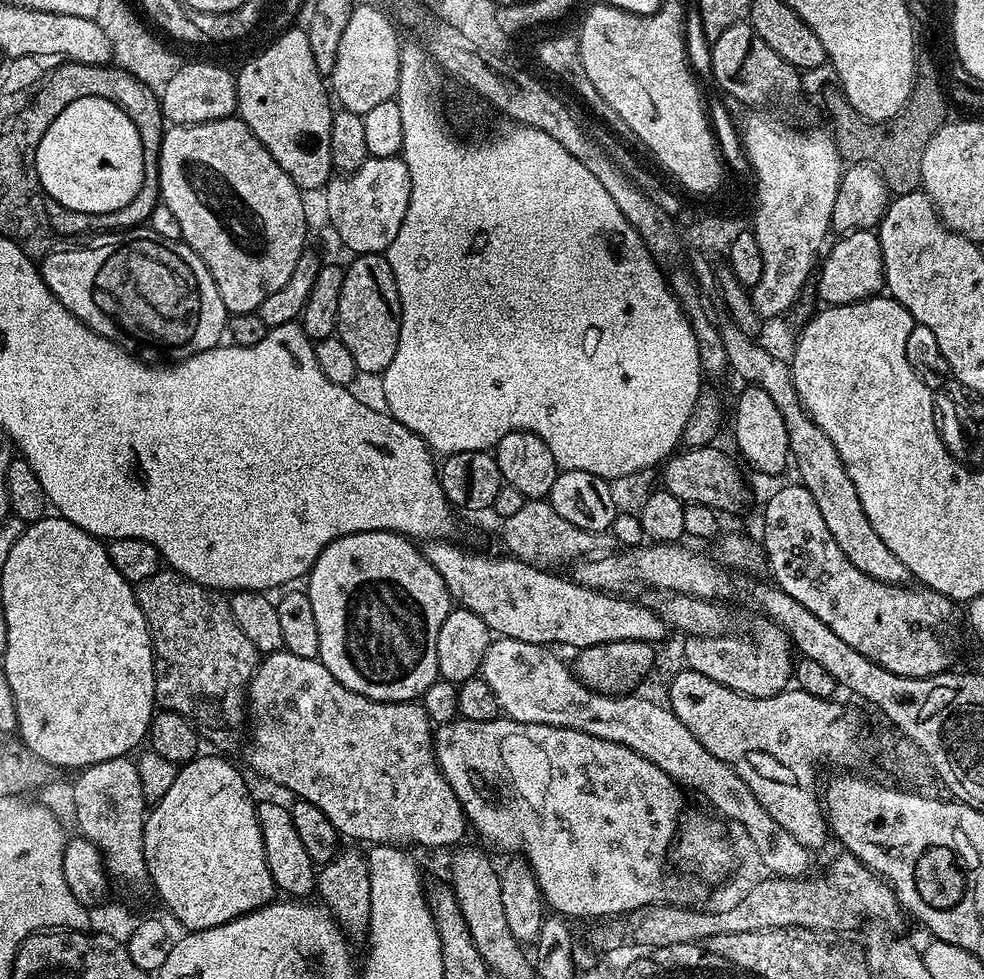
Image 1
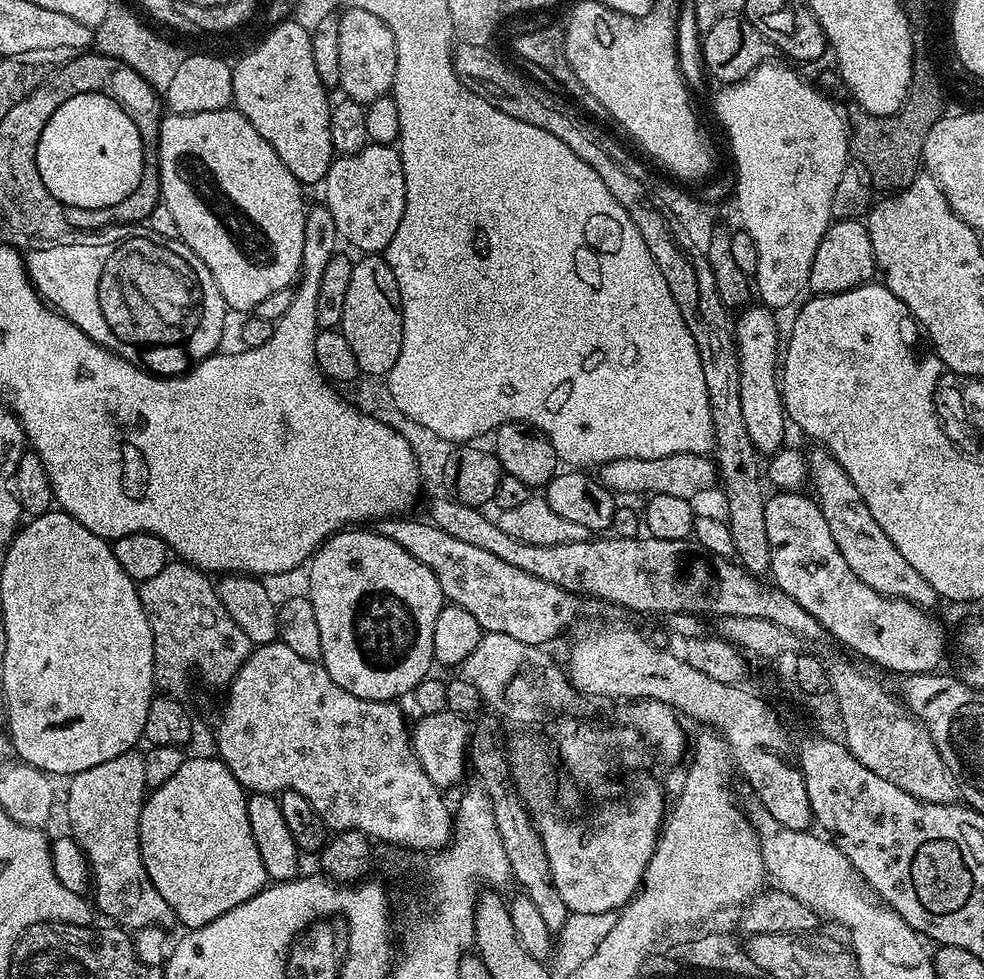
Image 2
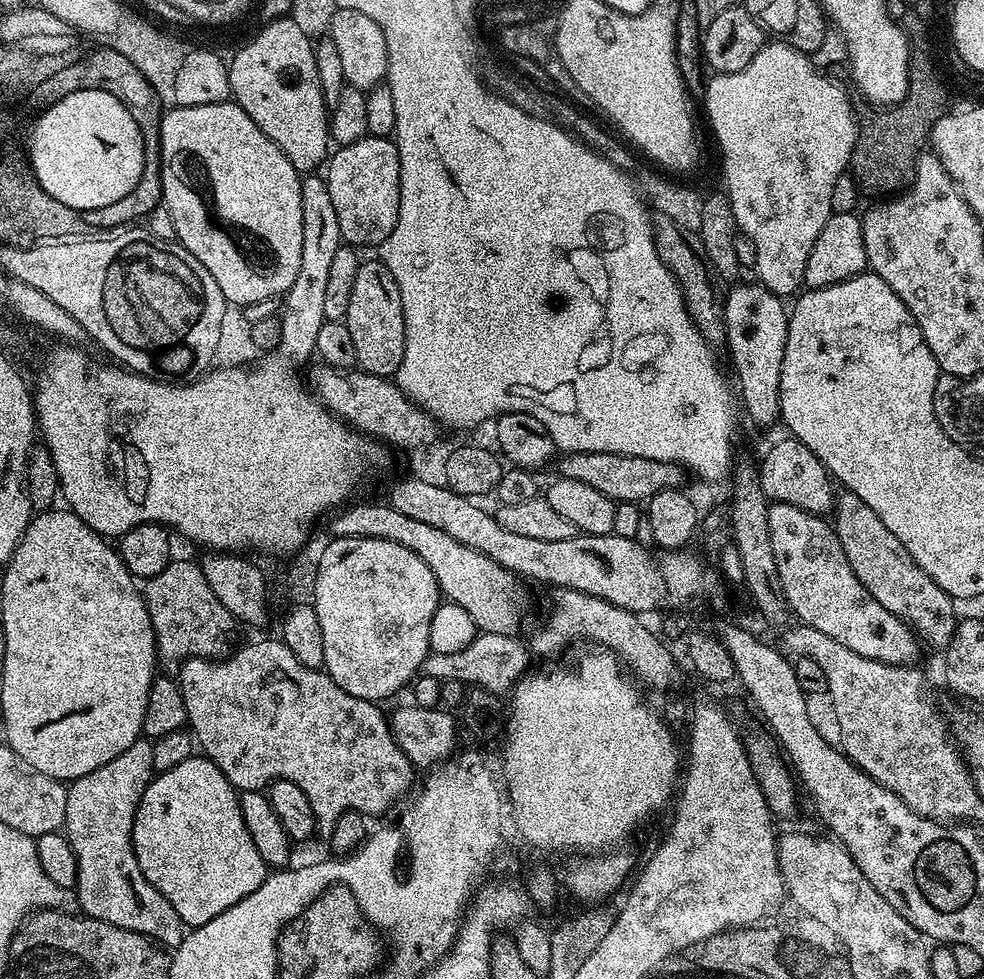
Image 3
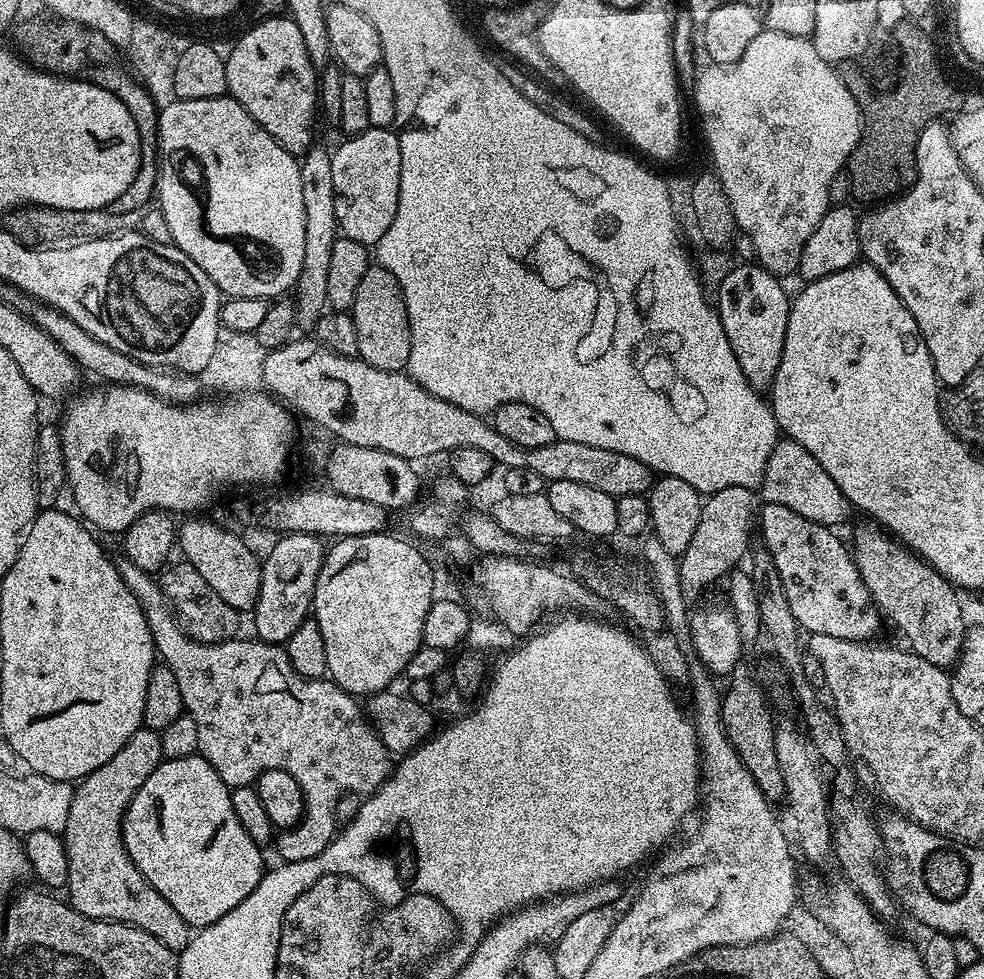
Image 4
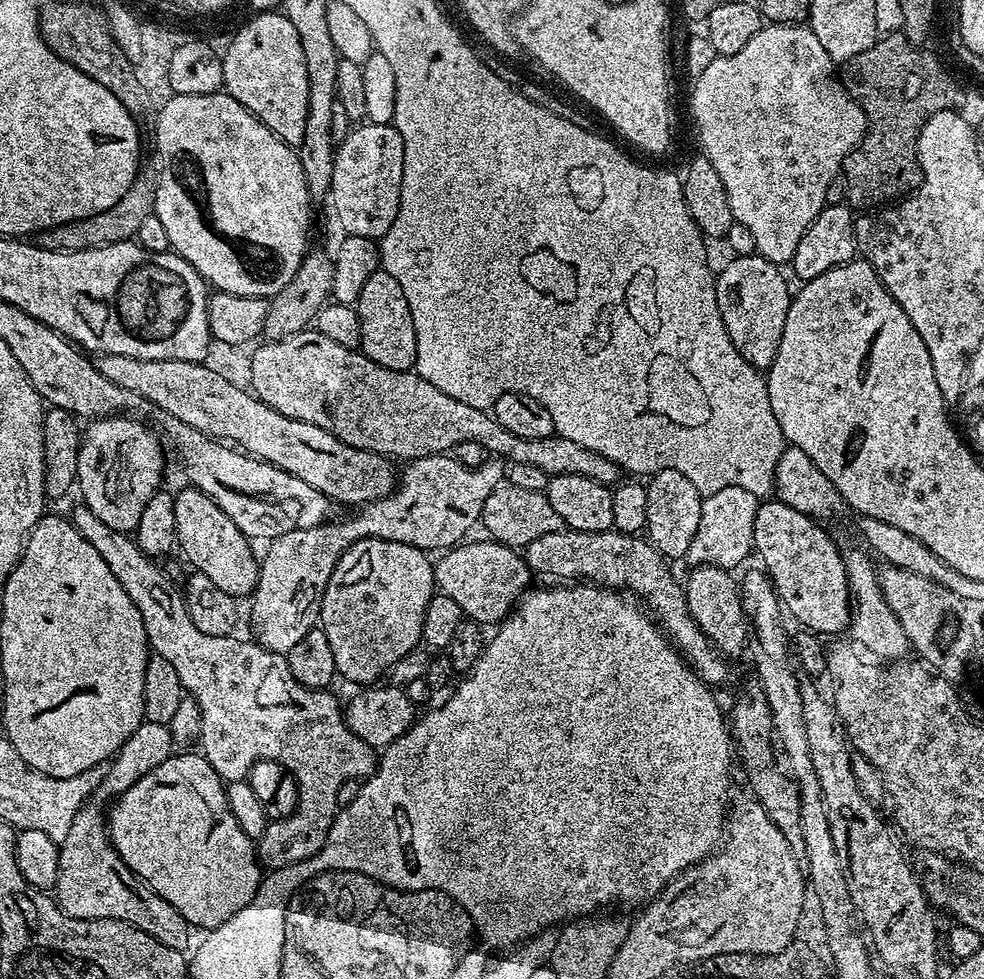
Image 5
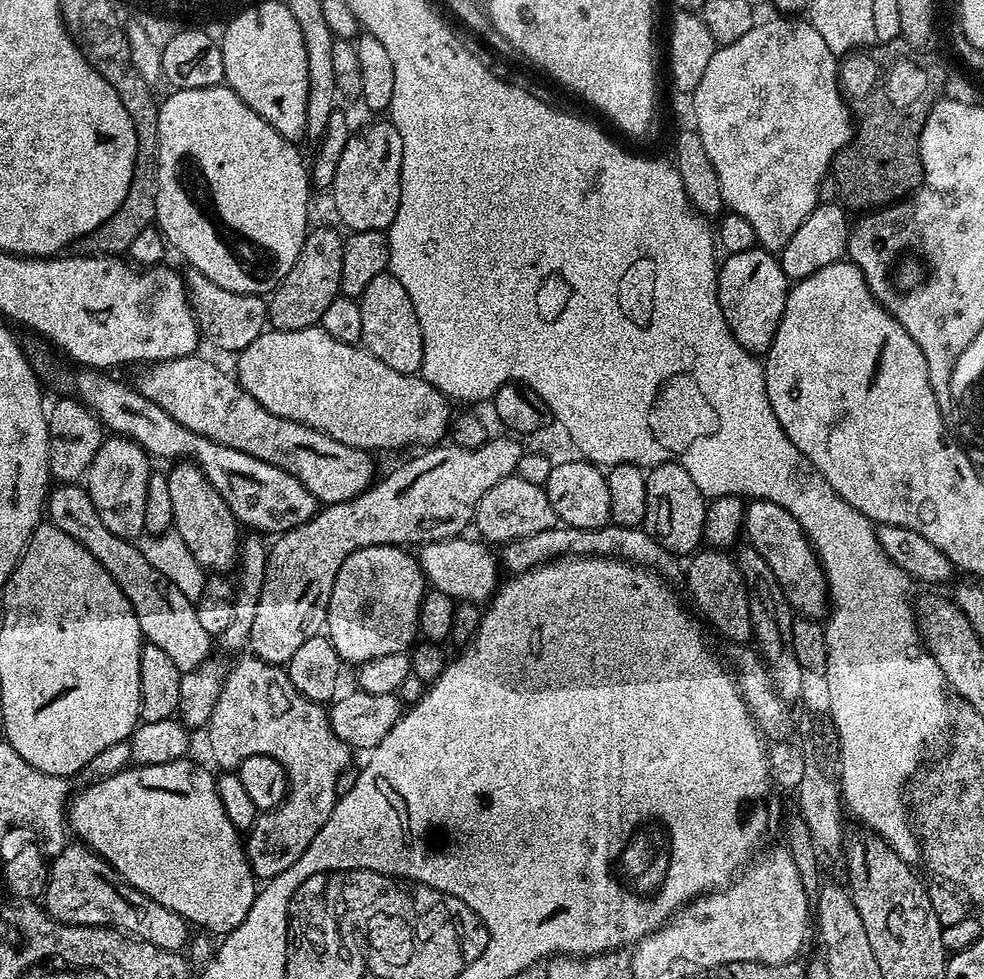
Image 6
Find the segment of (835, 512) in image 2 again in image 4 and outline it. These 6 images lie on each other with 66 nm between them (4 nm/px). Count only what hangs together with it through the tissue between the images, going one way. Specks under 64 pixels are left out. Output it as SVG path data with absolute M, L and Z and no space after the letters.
M864 522L856 528L850 539L852 561L856 563L858 574L872 595L872 602L885 617L892 619L892 624L908 639L907 647L918 653L926 662L934 662L934 666L948 670L953 667L960 656L966 627L962 620L959 602L961 593L942 574L934 571L930 565L917 558L911 551L905 550L885 529L872 522Z

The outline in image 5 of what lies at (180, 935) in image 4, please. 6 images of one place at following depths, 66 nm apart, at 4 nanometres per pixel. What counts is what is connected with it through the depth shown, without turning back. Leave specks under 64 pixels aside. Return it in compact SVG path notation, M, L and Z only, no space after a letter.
M144 720L126 738L126 742L116 752L108 764L106 778L96 787L88 803L74 814L74 822L70 822L70 830L66 830L66 838L59 841L60 857L58 864L58 882L54 889L54 899L60 909L74 918L97 920L98 918L114 918L140 928L146 934L158 938L162 946L187 949L190 926L156 891L149 888L136 873L122 862L118 850L112 845L108 836L106 808L109 802L115 801L123 792L130 790L138 778L150 774L154 766L162 766L166 758L174 754L174 745L170 738L167 724Z

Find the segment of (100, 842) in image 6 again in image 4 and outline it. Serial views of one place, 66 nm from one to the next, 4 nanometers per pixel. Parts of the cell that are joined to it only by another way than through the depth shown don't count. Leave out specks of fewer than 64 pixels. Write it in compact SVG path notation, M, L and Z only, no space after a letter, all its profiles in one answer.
M200 754L164 759L158 770L142 782L142 790L134 794L124 815L124 845L146 882L150 882L150 886L154 886L154 890L158 890L158 894L162 894L162 898L166 898L166 902L170 902L170 906L174 906L174 910L196 930L218 922L222 914L230 914L242 898L255 890L266 871L261 845L254 843L250 834L242 830L228 785L218 778L214 766Z

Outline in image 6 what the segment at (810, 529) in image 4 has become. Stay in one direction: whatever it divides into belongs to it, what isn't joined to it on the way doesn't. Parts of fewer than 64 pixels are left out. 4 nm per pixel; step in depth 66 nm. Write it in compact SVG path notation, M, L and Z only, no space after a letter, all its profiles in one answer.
M753 499L751 503L745 507L743 519L742 532L747 543L766 560L793 610L804 618L823 617L830 604L828 586L820 560L802 526L798 526L794 514L774 502Z

